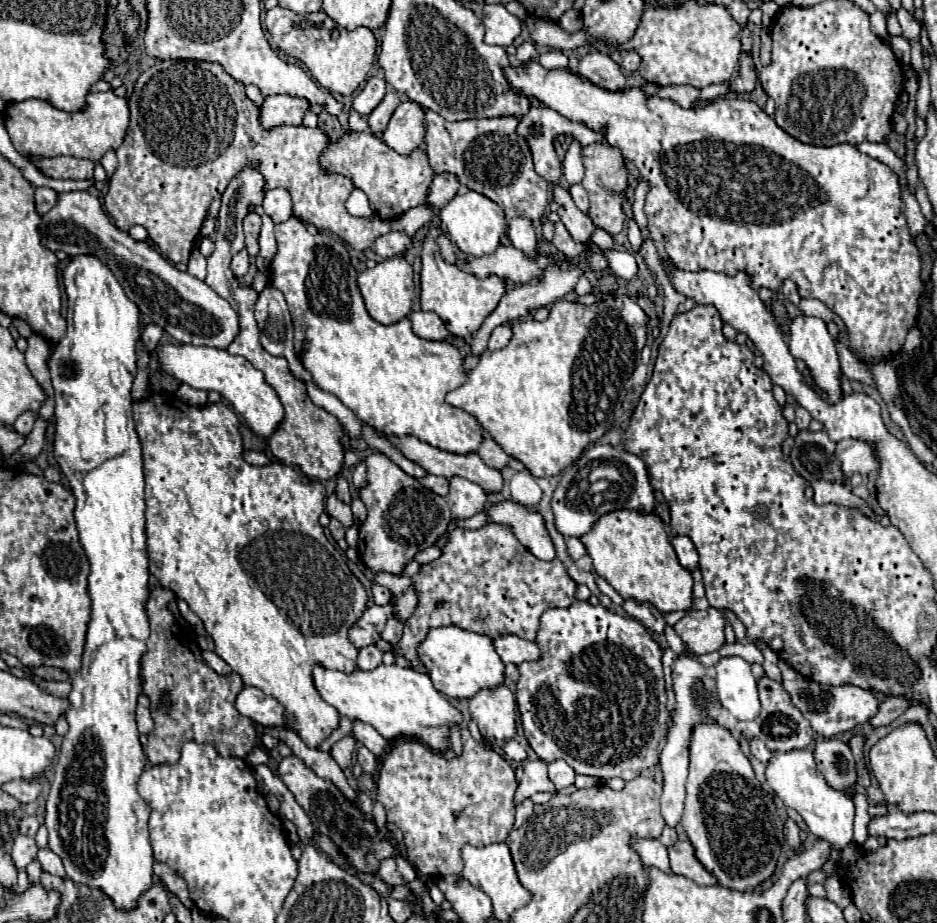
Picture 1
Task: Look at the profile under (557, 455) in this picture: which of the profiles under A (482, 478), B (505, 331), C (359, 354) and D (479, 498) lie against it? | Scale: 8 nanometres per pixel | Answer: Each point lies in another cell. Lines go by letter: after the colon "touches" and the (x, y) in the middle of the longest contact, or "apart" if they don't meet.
A: apart
B: touches (507, 344)
C: touches (460, 407)
D: apart

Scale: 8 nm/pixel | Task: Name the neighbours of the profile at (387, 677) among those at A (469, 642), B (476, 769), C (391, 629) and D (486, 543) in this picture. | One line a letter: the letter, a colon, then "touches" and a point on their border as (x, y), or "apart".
A: touches (435, 687)
B: touches (421, 741)
C: apart
D: touches (419, 671)

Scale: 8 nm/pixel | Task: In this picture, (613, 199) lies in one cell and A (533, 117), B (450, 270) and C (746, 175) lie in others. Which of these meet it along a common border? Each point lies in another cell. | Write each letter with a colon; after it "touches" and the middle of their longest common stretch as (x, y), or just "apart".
A: touches (593, 143)
B: apart
C: touches (617, 149)

